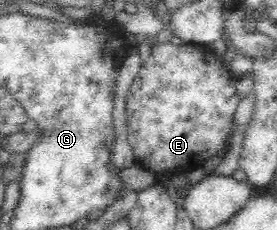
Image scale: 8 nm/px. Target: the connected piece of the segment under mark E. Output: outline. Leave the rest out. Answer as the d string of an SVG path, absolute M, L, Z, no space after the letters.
M156 43L146 49L142 65L128 89L126 97L127 141L129 141L129 145L131 145L131 149L135 155L135 164L146 170L151 170L155 175L169 172L182 172L185 174L202 167L207 159L217 155L228 146L228 141L231 137L229 134L232 132L233 115L241 98L237 95L238 93L235 88L236 78L233 77L230 70L223 65L219 58L212 48L197 43Z

